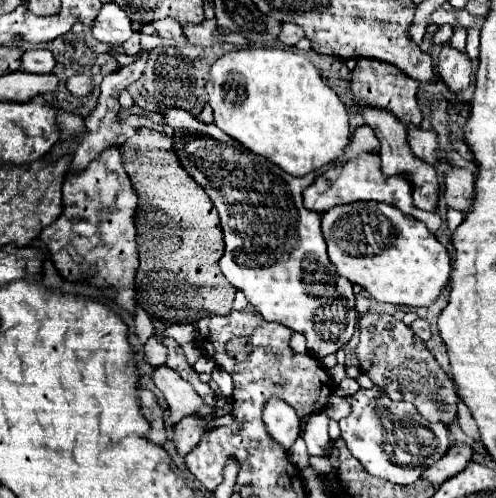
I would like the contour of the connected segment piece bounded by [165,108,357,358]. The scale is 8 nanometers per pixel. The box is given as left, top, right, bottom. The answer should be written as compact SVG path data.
M167 108L165 120L167 120L167 122L169 122L169 120L173 120L173 122L187 122L187 124L183 124L183 128L179 128L179 124L177 124L177 130L175 130L175 148L177 148L177 154L179 154L179 158L181 158L183 168L185 168L185 170L195 178L195 182L209 194L209 198L213 200L213 204L215 204L215 208L217 208L217 212L219 212L221 228L223 228L223 234L225 234L225 254L223 254L223 258L219 260L219 266L221 266L221 272L225 274L225 278L229 280L229 284L231 284L235 290L243 292L245 298L247 298L247 302L249 302L267 322L277 322L277 324L283 324L283 326L291 328L293 332L301 332L301 334L307 338L307 352L309 352L311 356L323 358L323 356L329 356L329 354L337 354L337 350L341 350L341 348L351 340L351 336L353 336L353 332L355 332L355 326L357 326L353 284L351 284L347 278L341 278L341 276L337 274L337 270L333 270L333 266L331 266L331 262L329 262L325 238L323 238L323 234L321 234L321 214L307 210L307 208L303 206L303 200L301 200L301 192L317 178L319 172L327 170L329 166L325 166L325 168L321 168L321 170L317 170L317 172L313 172L313 174L307 174L307 176L303 176L303 178L295 178L295 176L287 174L285 170L281 170L279 166L275 166L273 162L269 162L269 160L265 160L265 158L253 154L253 152L247 150L245 146L237 144L237 140L229 138L225 132L221 132L221 130L215 128L213 124L201 124L195 116L191 116L191 114L185 112L185 110Z

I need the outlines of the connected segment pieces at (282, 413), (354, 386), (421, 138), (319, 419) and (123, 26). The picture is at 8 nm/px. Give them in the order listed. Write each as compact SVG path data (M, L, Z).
M269 398L261 418L265 422L267 434L285 450L291 448L291 444L301 434L301 420L297 418L295 410L281 398Z
M345 378L345 380L341 380L341 382L337 384L335 394L337 394L337 396L351 396L351 394L355 394L357 390L359 390L359 384L357 384L353 378Z
M409 126L407 128L407 144L411 148L411 152L429 162L431 166L439 164L439 144L437 144L437 134L435 130L423 130L419 126Z
M323 410L305 418L303 440L307 442L309 458L311 456L327 456L331 452L331 438L329 438L327 426L329 426L329 418Z
M109 2L101 8L99 16L93 22L93 38L111 46L121 46L131 34L131 20L115 2Z

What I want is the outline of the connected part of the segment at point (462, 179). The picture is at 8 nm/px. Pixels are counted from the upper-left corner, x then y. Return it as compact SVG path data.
M455 168L455 170L445 170L445 202L447 206L467 212L471 208L471 198L473 198L473 182L475 176L469 170Z

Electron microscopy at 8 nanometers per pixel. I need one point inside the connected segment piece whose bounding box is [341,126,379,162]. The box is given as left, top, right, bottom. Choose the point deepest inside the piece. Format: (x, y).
(363, 140)

